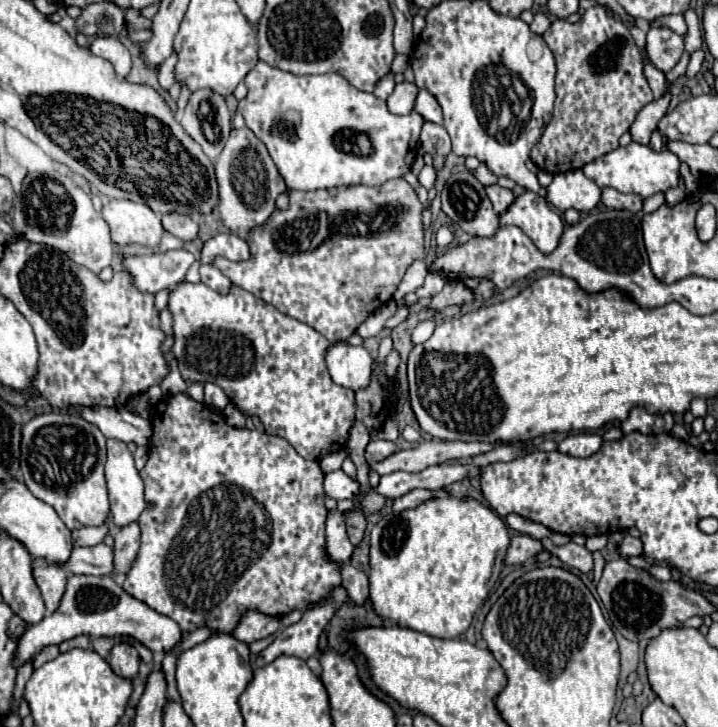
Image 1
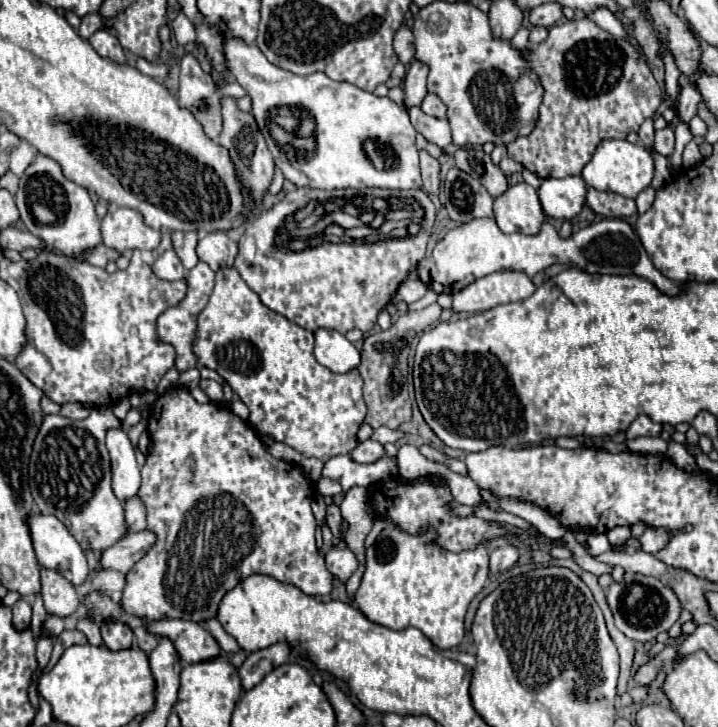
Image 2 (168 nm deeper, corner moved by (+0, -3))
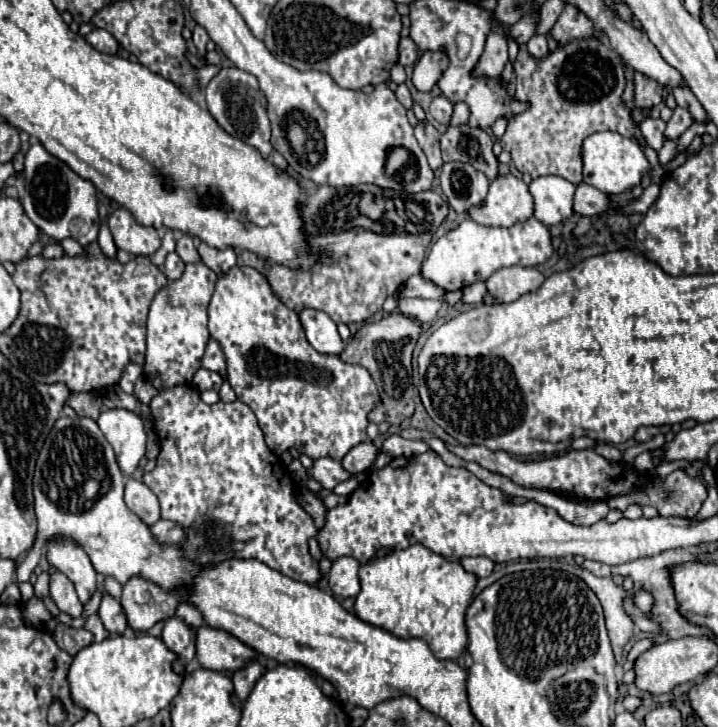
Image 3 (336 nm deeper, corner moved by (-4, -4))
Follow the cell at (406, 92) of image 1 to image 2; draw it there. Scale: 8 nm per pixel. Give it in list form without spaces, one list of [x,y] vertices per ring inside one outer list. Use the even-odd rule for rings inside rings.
[[[419,60],[411,62],[405,76],[405,106],[407,108],[421,106],[423,96],[427,94],[427,74],[429,74],[427,64]]]

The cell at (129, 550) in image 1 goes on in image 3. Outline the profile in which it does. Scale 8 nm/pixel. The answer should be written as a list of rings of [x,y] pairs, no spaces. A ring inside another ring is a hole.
[[[131,477],[127,481],[125,503],[145,525],[153,525],[155,521],[159,521],[159,501],[157,501],[155,493],[151,493],[151,489],[147,489],[147,485],[143,485],[141,479]]]

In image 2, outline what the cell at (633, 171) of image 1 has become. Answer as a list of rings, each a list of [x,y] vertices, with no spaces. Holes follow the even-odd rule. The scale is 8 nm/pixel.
[[[601,140],[593,158],[585,164],[581,178],[595,190],[637,198],[637,194],[653,180],[653,158],[641,144],[631,144],[627,140]]]

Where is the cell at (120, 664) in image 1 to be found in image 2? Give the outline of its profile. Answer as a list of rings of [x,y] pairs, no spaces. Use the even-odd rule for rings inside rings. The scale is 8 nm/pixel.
[[[105,620],[101,624],[101,636],[103,636],[103,642],[109,650],[131,648],[131,644],[133,644],[133,632],[125,622]]]

